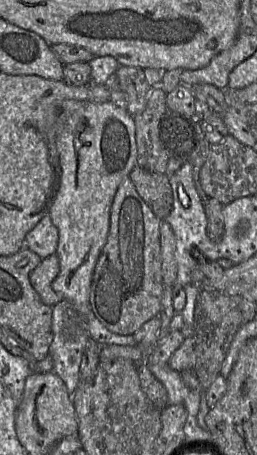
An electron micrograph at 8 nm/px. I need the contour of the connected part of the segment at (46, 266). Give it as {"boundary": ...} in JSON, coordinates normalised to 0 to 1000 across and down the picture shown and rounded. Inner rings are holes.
{"boundary":[[[202,558],[160,571],[156,580],[113,602],[117,624],[148,646],[160,664],[206,675],[241,657],[202,635],[202,620],[230,602],[230,571]]]}

